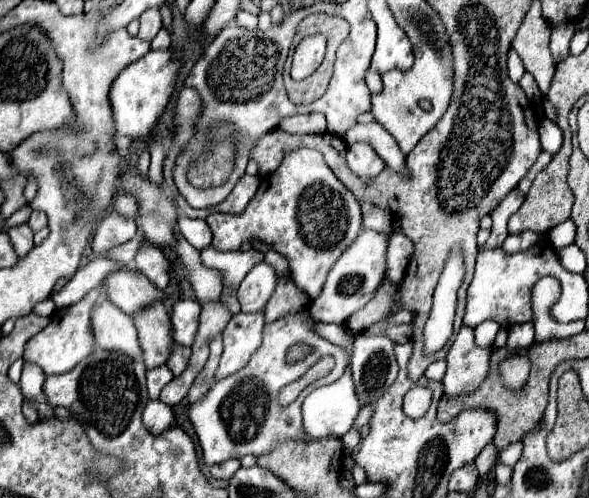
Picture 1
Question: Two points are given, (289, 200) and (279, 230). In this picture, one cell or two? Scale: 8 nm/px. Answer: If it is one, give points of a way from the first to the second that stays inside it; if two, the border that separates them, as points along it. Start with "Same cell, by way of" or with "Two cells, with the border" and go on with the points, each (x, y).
Same cell, by way of (286, 216)

